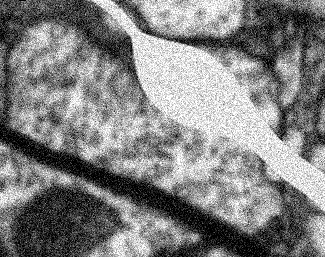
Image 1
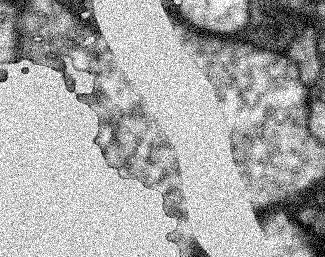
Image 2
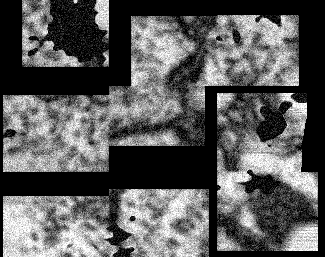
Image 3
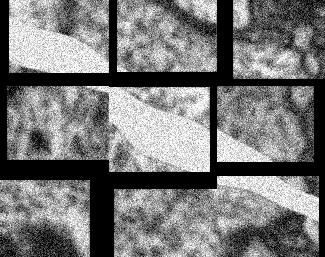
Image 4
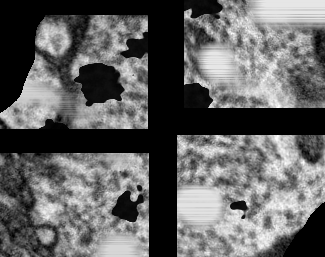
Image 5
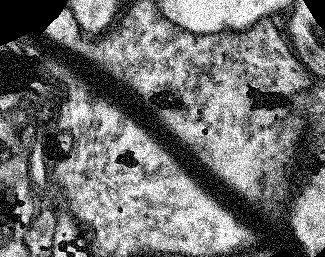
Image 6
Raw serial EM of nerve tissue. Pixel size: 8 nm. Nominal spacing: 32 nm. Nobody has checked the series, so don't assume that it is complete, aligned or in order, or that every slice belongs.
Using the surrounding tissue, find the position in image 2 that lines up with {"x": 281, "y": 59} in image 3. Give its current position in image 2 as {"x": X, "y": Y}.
{"x": 128, "y": 97}

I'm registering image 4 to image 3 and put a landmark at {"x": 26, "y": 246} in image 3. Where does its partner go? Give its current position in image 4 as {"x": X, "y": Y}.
{"x": 36, "y": 200}

